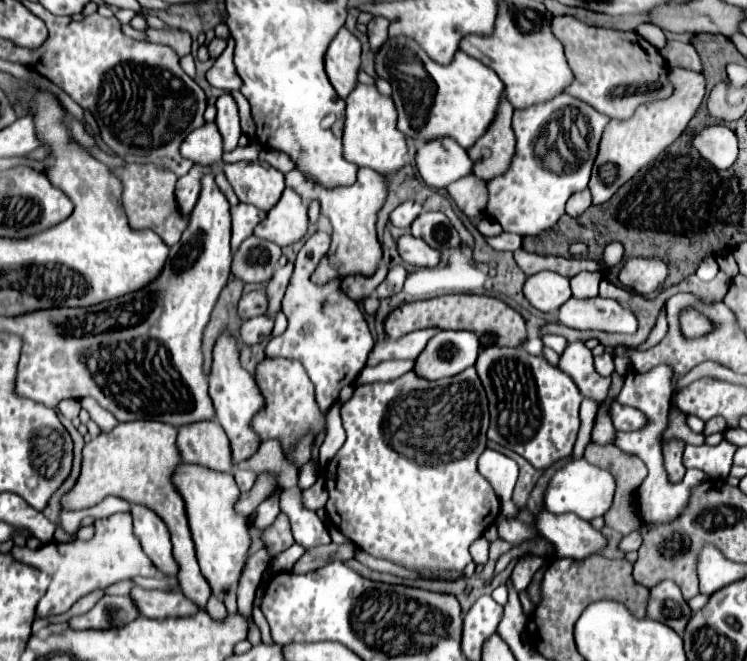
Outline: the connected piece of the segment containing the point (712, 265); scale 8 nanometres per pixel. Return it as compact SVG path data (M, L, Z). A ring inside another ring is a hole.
M704 258L702 262L700 262L700 266L698 266L698 270L696 270L696 276L700 278L700 280L712 280L714 276L718 274L718 264L712 260L712 258Z

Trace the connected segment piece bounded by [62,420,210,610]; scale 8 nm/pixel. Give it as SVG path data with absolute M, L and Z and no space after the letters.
M136 420L136 422L120 422L112 432L102 432L94 440L84 446L82 458L82 474L76 486L62 498L64 510L82 510L96 506L104 500L104 496L114 494L128 502L138 502L154 510L168 526L172 534L174 558L180 566L178 584L182 594L192 600L200 610L206 610L206 602L210 598L210 586L200 572L192 532L188 526L186 504L172 484L172 476L176 468L182 464L178 446L176 446L178 428L156 422L156 420Z

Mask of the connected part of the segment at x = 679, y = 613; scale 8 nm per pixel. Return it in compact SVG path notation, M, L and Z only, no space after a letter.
M666 580L654 586L654 590L650 590L648 616L658 622L664 622L676 634L682 636L686 630L686 624L692 618L692 610L688 602L682 598L680 588L674 582Z

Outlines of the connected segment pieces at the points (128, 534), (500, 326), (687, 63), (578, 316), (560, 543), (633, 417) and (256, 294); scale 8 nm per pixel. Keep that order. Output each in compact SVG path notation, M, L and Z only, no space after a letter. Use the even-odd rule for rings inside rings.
M128 512L124 514L112 514L108 518L100 518L94 522L96 534L90 542L48 542L46 546L40 546L38 550L30 548L18 548L14 546L14 558L22 564L28 564L42 574L50 578L50 586L46 596L40 598L36 616L38 618L48 618L48 616L58 616L64 614L72 608L74 602L78 602L82 596L102 590L114 582L120 580L130 580L134 576L156 576L158 570L152 564L152 560L142 552L138 538L132 532L132 516Z
M452 294L452 296L436 296L430 300L418 300L418 302L406 302L398 308L394 308L384 322L384 330L390 338L400 338L412 330L426 328L426 326L438 326L442 330L474 330L474 332L486 332L496 334L498 346L520 346L526 338L524 318L506 302L492 298L492 296L480 296L480 294Z
M668 42L668 44L660 50L660 54L662 54L662 58L666 58L668 66L678 66L678 68L702 72L700 56L698 56L698 52L694 50L692 44L684 44L684 42Z
M570 298L560 310L558 320L576 330L600 330L600 332L620 332L620 334L636 334L638 320L626 310L620 302L608 298L588 298L576 300Z
M544 510L538 514L536 522L544 538L554 544L558 558L584 560L588 556L600 554L608 544L600 530L574 514L556 516Z
M612 402L610 404L610 418L616 426L616 430L622 430L622 432L628 432L628 430L640 430L644 424L646 424L646 416L632 408L632 406L624 406L620 402Z
M254 290L254 292L244 294L238 304L238 314L242 320L262 316L266 312L268 312L268 296L264 290Z

